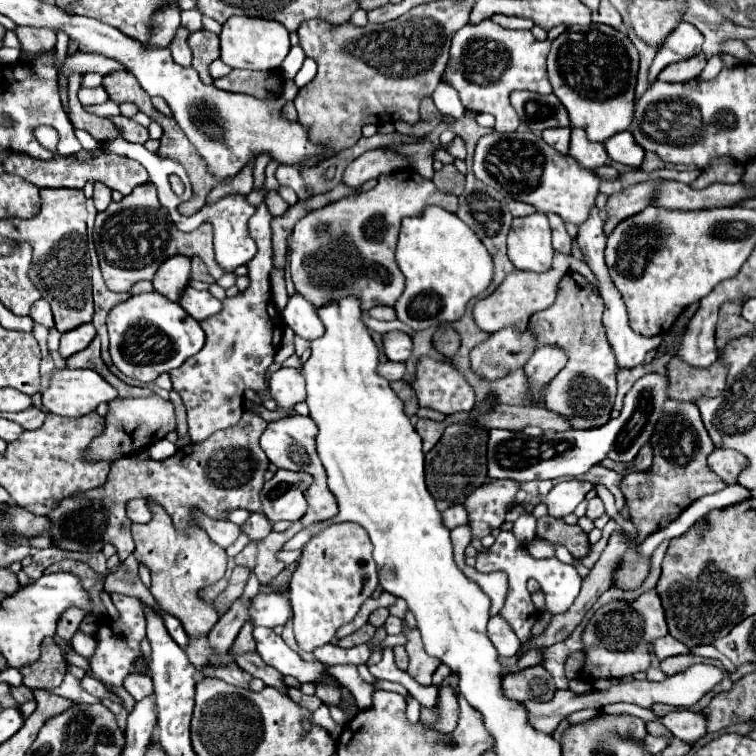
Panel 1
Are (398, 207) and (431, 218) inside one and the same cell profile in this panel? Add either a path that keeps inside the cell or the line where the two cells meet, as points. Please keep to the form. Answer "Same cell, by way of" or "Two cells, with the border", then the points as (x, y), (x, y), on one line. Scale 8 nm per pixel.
Two cells, with the border (396, 253), (401, 224), (406, 217), (422, 216), (425, 208), (431, 206), (438, 206), (450, 213), (456, 214)

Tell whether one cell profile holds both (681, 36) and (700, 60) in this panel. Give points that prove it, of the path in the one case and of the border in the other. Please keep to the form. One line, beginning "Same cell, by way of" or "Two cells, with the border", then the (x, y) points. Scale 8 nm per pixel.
Two cells, with the border (657, 71), (662, 71), (664, 67), (672, 63), (691, 59), (694, 55), (699, 55), (701, 52)

